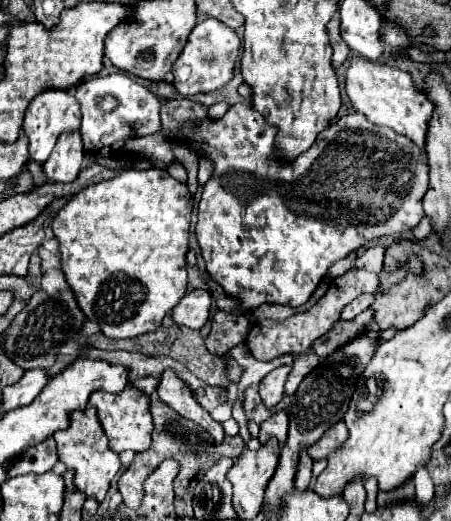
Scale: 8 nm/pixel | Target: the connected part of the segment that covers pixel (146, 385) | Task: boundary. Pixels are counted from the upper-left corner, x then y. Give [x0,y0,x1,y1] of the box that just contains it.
[131,375,160,395]

